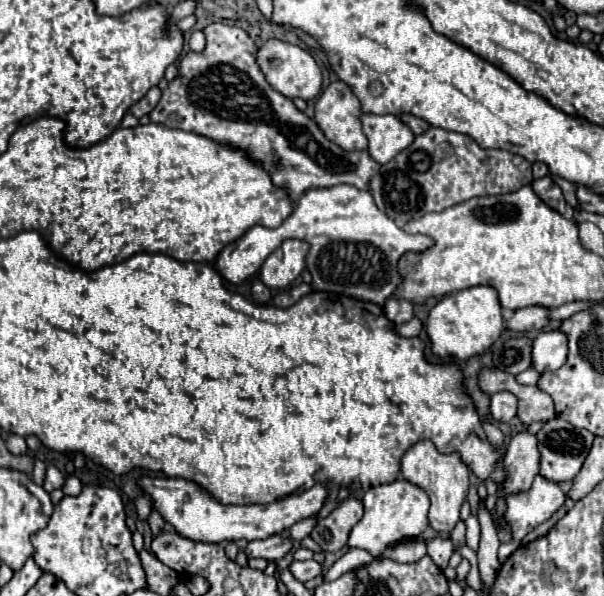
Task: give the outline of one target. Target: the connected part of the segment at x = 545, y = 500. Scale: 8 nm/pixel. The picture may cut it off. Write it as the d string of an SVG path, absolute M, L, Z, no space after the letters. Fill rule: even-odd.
M538 475L530 491L508 495L506 501L508 501L506 519L510 521L510 527L512 527L510 529L512 541L500 547L498 551L500 561L506 561L520 547L520 541L524 535L528 535L540 523L548 521L564 505L566 495L558 483L546 481Z

